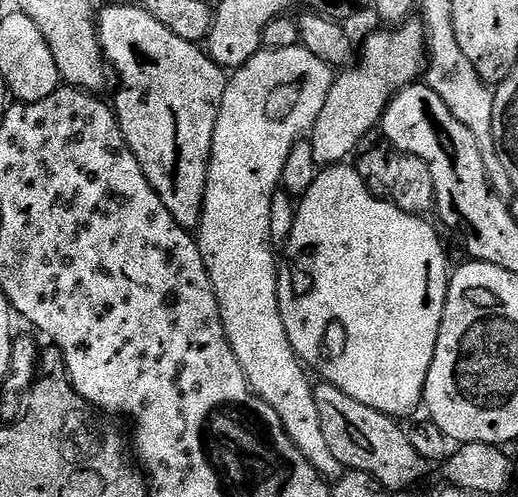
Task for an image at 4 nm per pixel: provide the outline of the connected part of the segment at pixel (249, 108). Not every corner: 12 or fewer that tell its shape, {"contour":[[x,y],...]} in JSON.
{"contour":[[333,67],[228,78],[198,241],[242,372],[325,479],[342,467],[288,339],[270,236]]}

